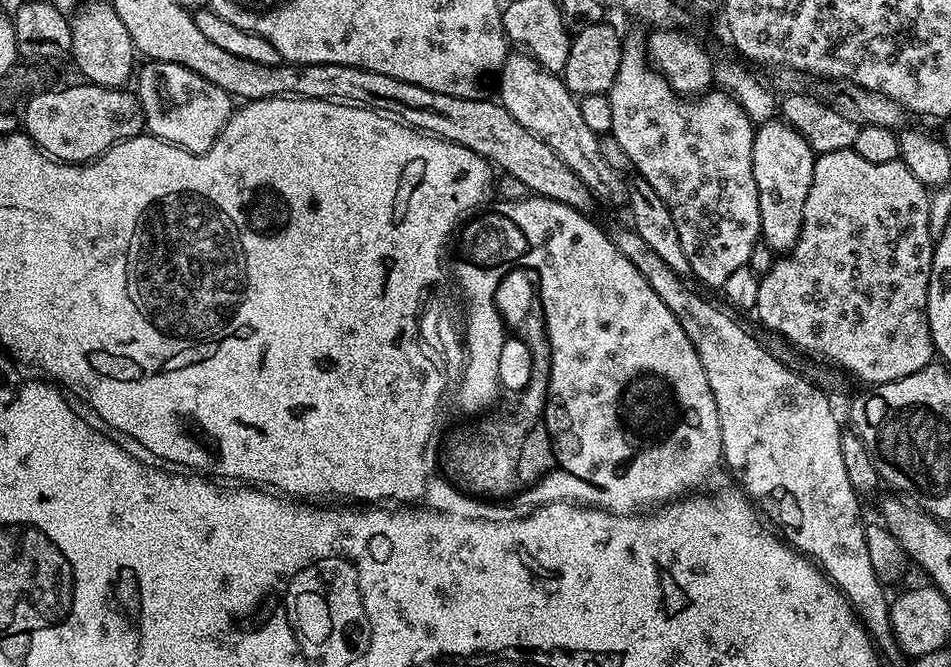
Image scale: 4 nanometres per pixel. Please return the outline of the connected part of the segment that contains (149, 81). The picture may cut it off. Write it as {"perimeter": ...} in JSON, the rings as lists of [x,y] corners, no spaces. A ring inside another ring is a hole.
{"perimeter":[[[157,60],[145,63],[145,68],[139,69],[138,78],[140,74],[140,81],[134,84],[134,91],[140,98],[140,108],[144,111],[144,123],[147,131],[151,135],[156,136],[160,140],[165,140],[167,144],[173,144],[179,148],[184,148],[188,152],[205,152],[210,150],[210,146],[218,138],[218,134],[226,126],[226,122],[231,118],[234,111],[233,97],[228,95],[226,90],[222,90],[218,86],[214,86],[214,82],[206,82],[206,78],[202,78],[202,74],[194,74],[194,70],[186,70],[186,66],[178,66],[177,64],[167,64],[166,62],[158,62]]]}

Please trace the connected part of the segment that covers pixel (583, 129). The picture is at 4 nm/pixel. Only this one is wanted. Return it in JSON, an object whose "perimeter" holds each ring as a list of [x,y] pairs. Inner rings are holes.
{"perimeter":[[[523,50],[513,51],[504,59],[504,65],[498,73],[500,79],[499,103],[504,105],[513,118],[530,134],[542,138],[589,190],[593,197],[605,200],[608,204],[623,205],[628,199],[629,185],[624,184],[625,177],[610,168],[609,163],[602,158],[599,150],[601,137],[582,118],[580,101],[573,96],[572,91],[564,85],[563,79],[557,73],[548,72],[537,60]]]}

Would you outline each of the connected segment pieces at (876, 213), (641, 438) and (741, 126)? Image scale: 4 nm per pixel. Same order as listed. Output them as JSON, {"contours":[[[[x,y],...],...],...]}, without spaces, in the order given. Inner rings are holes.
{"contours":[[[[846,150],[822,152],[814,162],[814,178],[810,182],[810,194],[806,194],[806,210],[802,218],[802,230],[798,234],[798,242],[791,252],[781,255],[765,276],[760,277],[758,286],[758,302],[754,309],[757,316],[766,327],[780,336],[785,336],[796,348],[804,352],[813,352],[816,356],[825,356],[832,364],[845,368],[852,376],[861,380],[861,385],[875,386],[894,382],[898,378],[906,378],[906,374],[914,374],[922,370],[927,364],[933,363],[934,349],[932,335],[928,325],[928,287],[932,273],[932,253],[934,251],[934,237],[930,234],[930,192],[902,161],[894,162],[866,162],[862,154]]],[[[529,194],[521,200],[500,200],[497,208],[489,212],[481,211],[473,215],[463,225],[465,229],[464,244],[462,245],[463,260],[459,271],[459,281],[465,287],[465,297],[471,298],[476,292],[496,292],[496,276],[500,276],[500,260],[516,260],[519,268],[531,270],[540,282],[540,301],[544,307],[544,325],[548,327],[548,341],[552,343],[552,363],[555,365],[555,380],[552,383],[552,400],[549,404],[549,423],[552,424],[553,435],[557,437],[558,447],[561,448],[561,460],[576,475],[600,484],[601,490],[598,497],[601,504],[607,504],[610,512],[617,512],[620,516],[640,514],[645,510],[655,509],[657,506],[671,504],[681,498],[687,497],[695,488],[700,488],[716,472],[716,467],[721,467],[724,459],[722,446],[722,426],[718,426],[718,406],[714,402],[714,394],[710,390],[710,382],[706,382],[706,370],[702,370],[702,362],[690,342],[686,338],[686,330],[678,326],[678,318],[666,310],[666,302],[654,294],[650,282],[638,274],[634,262],[626,258],[610,242],[607,231],[599,228],[585,214],[566,206],[557,200],[545,196]]],[[[636,48],[623,49],[618,74],[606,94],[614,117],[610,135],[622,146],[632,168],[640,171],[639,179],[650,182],[670,210],[682,250],[690,258],[692,276],[716,290],[723,289],[726,278],[747,265],[750,252],[761,239],[758,182],[754,182],[752,169],[754,125],[746,110],[723,90],[709,90],[695,102],[681,98],[651,63],[644,64],[645,53],[641,52]]]]}

